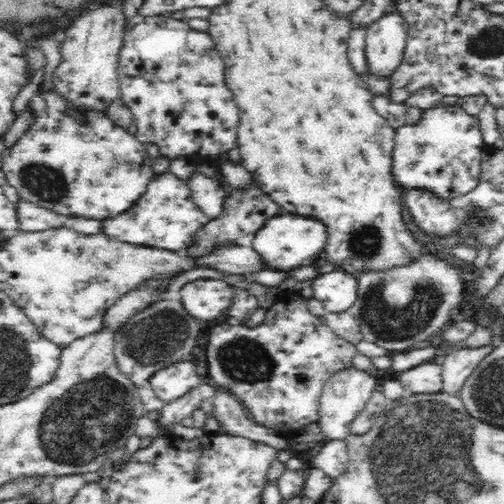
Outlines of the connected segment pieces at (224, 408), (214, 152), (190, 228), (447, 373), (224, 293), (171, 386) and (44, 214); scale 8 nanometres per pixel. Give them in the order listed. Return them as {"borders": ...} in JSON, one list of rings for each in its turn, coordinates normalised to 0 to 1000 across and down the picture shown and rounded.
{"borders":[[[[437,772],[419,798],[429,819],[427,829],[442,841],[442,851],[452,863],[516,875],[550,893],[573,891],[567,867],[542,849],[512,841],[482,798],[460,780]]],[[[294,32],[286,36],[278,48],[270,48],[258,63],[250,63],[246,71],[242,99],[238,99],[234,123],[234,147],[238,147],[238,179],[242,179],[242,198],[250,210],[258,214],[264,226],[264,246],[274,254],[272,266],[282,270],[282,280],[304,284],[317,294],[317,310],[331,312],[337,317],[367,312],[375,313],[379,308],[393,306],[397,313],[417,315],[417,321],[429,319],[429,310],[448,304],[470,294],[470,258],[474,254],[474,214],[464,202],[460,181],[446,165],[446,127],[444,119],[429,89],[421,83],[411,63],[385,63],[369,44],[361,40],[341,40],[341,36],[325,36],[325,32]]],[[[337,341],[313,345],[294,361],[290,381],[278,389],[278,397],[254,413],[250,421],[198,437],[198,456],[214,468],[230,468],[242,480],[258,484],[282,484],[302,492],[325,492],[325,496],[361,496],[365,484],[373,484],[373,468],[413,437],[397,413],[383,403],[373,363],[349,351]]],[[[972,683],[948,690],[905,690],[885,698],[875,724],[877,774],[883,780],[909,778],[921,766],[933,738],[976,690],[978,683]]],[[[385,556],[369,563],[357,583],[365,611],[395,635],[425,635],[448,623],[468,571],[452,567],[448,556]]],[[[361,714],[308,738],[294,758],[310,788],[329,800],[345,790],[357,790],[385,766],[401,762],[405,752],[389,738],[389,726],[379,714]]],[[[38,397],[30,409],[36,454],[75,458],[91,452],[115,452],[115,448],[125,448],[127,437],[131,437],[131,427],[81,413],[48,397]]]]}

